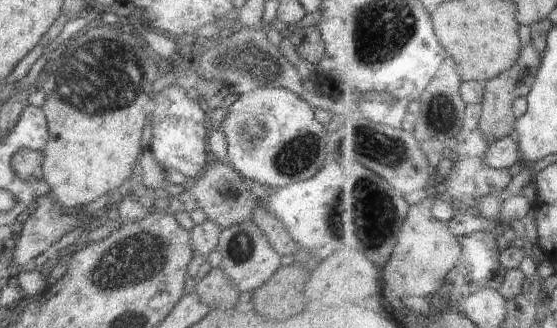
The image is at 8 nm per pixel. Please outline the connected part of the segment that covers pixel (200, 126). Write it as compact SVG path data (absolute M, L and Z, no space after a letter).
M177 85L165 87L150 101L153 131L149 150L164 168L174 168L187 180L199 177L207 167L207 144L205 138L205 112L197 101L191 100L186 90Z

